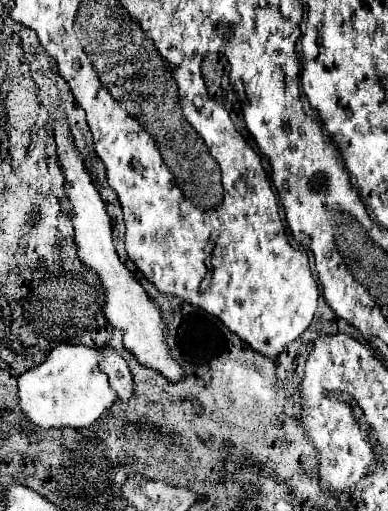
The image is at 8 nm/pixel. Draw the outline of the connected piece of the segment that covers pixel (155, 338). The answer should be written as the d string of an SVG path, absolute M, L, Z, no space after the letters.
M59 117L55 121L53 133L55 133L55 141L57 141L57 155L61 159L61 169L65 173L67 197L73 205L73 227L75 227L77 253L79 253L81 261L101 277L101 283L105 287L105 317L107 317L107 321L113 327L125 331L123 345L137 357L137 361L141 365L159 371L163 377L167 377L173 383L183 381L185 371L181 369L181 365L177 361L171 361L169 347L165 341L165 325L161 321L157 305L147 297L141 283L135 281L133 273L119 261L119 255L117 255L117 251L113 247L113 239L111 239L111 219L105 211L105 205L103 205L95 185L91 183L87 169L83 167L83 159L77 153L73 139L69 137L69 125L67 125L65 117Z

